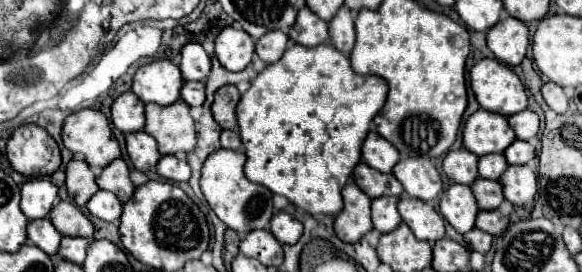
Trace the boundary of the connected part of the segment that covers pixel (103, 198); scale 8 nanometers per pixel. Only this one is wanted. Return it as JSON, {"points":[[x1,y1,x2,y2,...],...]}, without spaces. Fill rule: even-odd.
{"points":[[100,190,98,194,94,194,86,204,86,208,90,210,92,216,106,222,114,222,122,214,122,202,112,192,106,192,106,190]]}

